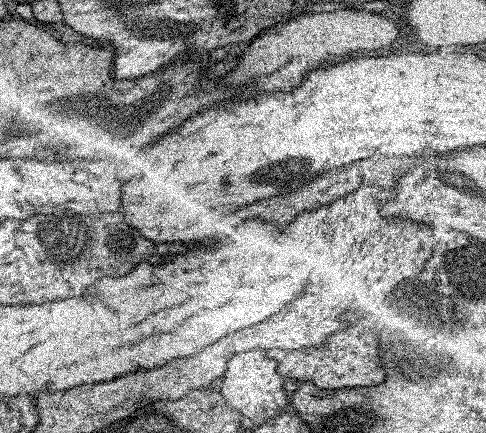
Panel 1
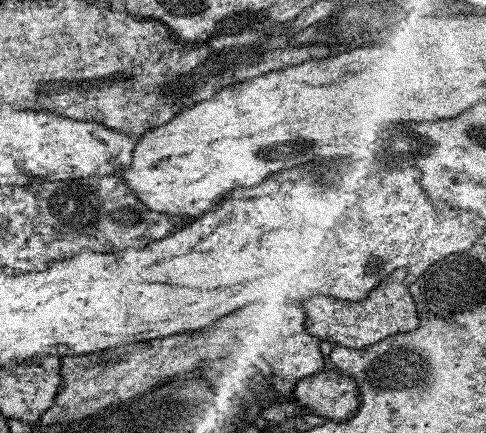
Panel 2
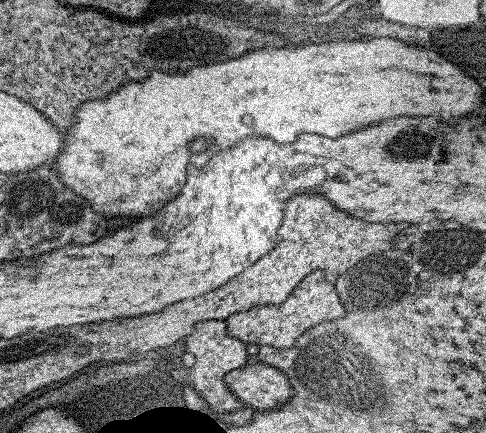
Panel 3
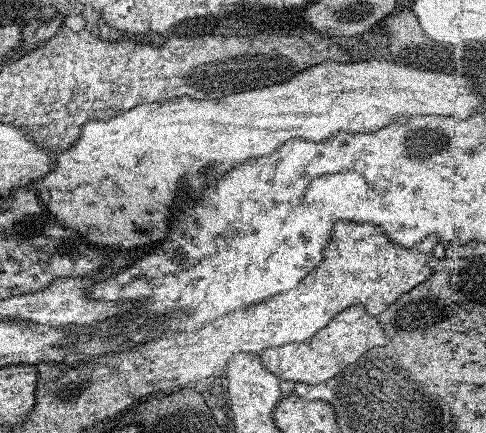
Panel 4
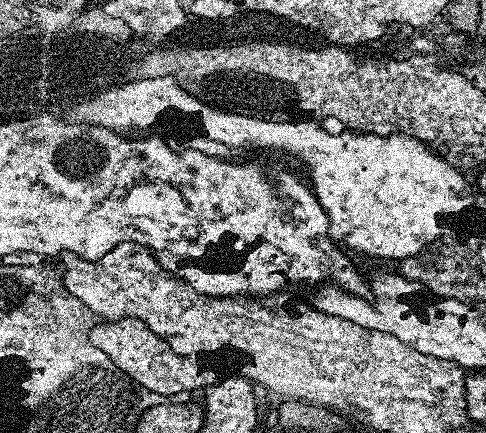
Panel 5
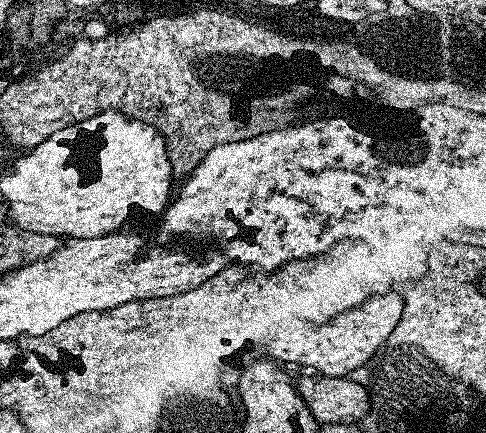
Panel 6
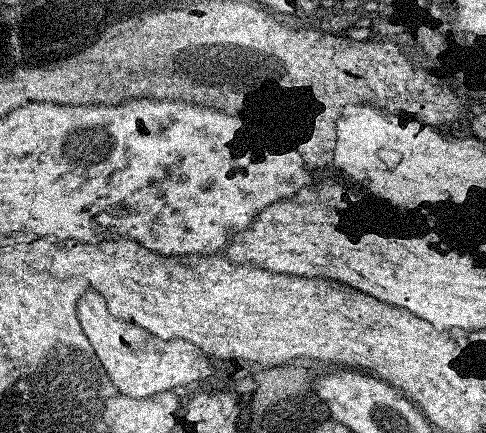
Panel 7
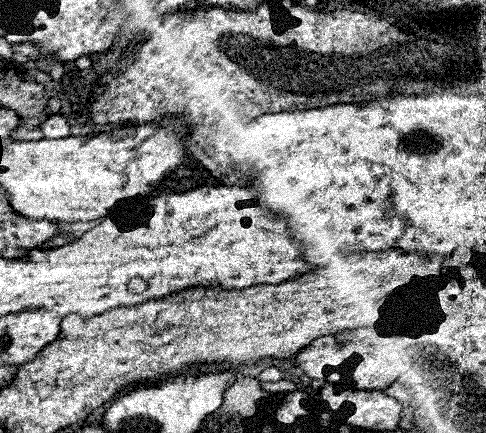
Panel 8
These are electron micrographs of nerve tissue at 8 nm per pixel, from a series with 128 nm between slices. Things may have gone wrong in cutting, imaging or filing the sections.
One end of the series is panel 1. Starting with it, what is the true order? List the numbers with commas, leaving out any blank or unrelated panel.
1, 2, 3, 4, 5, 6, 7, 8

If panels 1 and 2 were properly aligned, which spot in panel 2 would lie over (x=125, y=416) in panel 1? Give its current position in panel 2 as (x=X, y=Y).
(x=149, y=386)

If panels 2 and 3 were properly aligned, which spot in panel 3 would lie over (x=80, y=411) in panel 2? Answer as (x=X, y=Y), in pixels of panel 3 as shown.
(x=11, y=396)

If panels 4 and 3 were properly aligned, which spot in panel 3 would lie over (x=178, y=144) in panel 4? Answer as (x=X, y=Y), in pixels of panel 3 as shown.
(x=168, y=117)

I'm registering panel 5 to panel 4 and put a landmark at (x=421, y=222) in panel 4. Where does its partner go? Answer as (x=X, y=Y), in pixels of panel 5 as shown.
(x=70, y=241)

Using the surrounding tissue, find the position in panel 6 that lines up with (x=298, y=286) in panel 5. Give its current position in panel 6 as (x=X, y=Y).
(x=185, y=274)

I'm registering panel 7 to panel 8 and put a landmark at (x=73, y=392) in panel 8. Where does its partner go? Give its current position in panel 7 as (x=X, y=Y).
(x=445, y=393)

